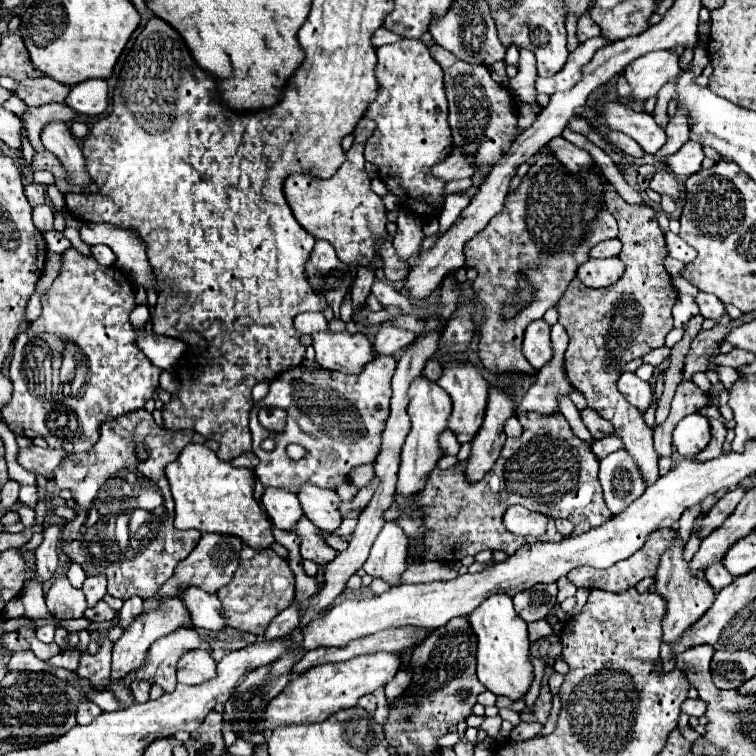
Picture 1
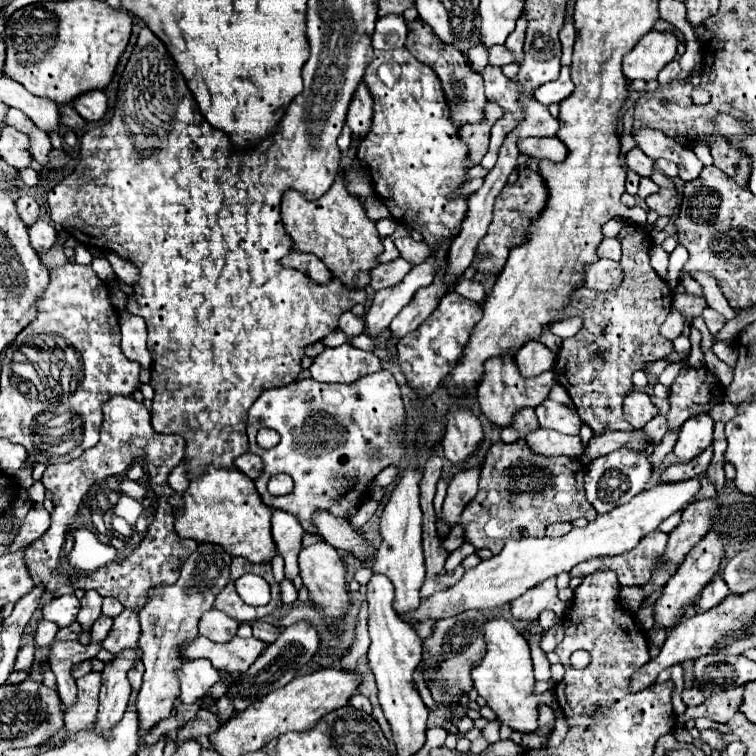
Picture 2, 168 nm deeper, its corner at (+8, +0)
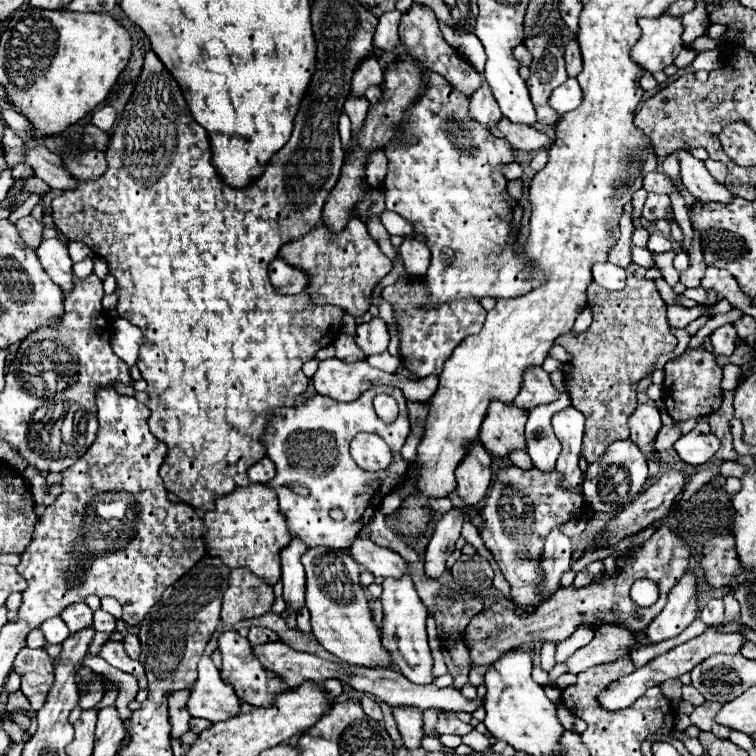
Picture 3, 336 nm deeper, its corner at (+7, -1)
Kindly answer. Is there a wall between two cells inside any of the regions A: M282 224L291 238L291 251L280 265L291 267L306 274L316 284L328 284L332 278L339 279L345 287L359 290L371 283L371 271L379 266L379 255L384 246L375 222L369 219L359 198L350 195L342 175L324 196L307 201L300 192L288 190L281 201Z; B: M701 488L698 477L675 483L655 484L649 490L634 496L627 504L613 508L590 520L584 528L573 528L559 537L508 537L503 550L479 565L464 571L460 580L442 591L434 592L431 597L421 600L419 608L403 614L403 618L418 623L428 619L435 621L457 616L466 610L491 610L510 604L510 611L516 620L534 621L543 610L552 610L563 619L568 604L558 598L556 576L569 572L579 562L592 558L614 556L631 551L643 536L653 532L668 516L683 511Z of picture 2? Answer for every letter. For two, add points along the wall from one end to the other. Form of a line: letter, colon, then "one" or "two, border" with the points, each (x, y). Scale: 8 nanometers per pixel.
A: two, border (292, 252), (310, 252), (316, 255), (334, 277)
B: two, border (555, 577), (551, 576), (536, 583), (509, 603)

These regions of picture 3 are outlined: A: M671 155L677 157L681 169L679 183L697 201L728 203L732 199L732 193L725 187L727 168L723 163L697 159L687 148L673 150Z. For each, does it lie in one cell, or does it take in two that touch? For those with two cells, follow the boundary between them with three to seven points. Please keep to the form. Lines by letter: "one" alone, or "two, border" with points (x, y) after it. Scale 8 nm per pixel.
A: two, border (704, 161), (703, 163), (707, 171), (716, 180), (724, 184)

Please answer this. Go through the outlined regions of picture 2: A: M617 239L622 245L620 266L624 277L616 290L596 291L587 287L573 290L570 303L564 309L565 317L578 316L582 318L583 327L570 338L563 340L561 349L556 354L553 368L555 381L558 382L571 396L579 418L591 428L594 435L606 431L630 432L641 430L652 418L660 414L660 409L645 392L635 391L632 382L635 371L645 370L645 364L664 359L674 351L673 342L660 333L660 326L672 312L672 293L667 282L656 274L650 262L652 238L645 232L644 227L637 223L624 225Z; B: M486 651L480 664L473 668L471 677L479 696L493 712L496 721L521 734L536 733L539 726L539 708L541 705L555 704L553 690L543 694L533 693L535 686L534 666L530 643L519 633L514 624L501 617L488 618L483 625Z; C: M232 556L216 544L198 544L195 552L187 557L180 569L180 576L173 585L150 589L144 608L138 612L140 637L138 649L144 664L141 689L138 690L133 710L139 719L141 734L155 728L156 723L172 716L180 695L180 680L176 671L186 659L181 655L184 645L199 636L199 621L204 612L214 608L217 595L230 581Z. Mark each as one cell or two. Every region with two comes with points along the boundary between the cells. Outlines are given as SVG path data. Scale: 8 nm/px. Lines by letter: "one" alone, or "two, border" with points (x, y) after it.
A: two, border (634, 390), (623, 399), (621, 407), (623, 416), (633, 428)
B: one
C: one

